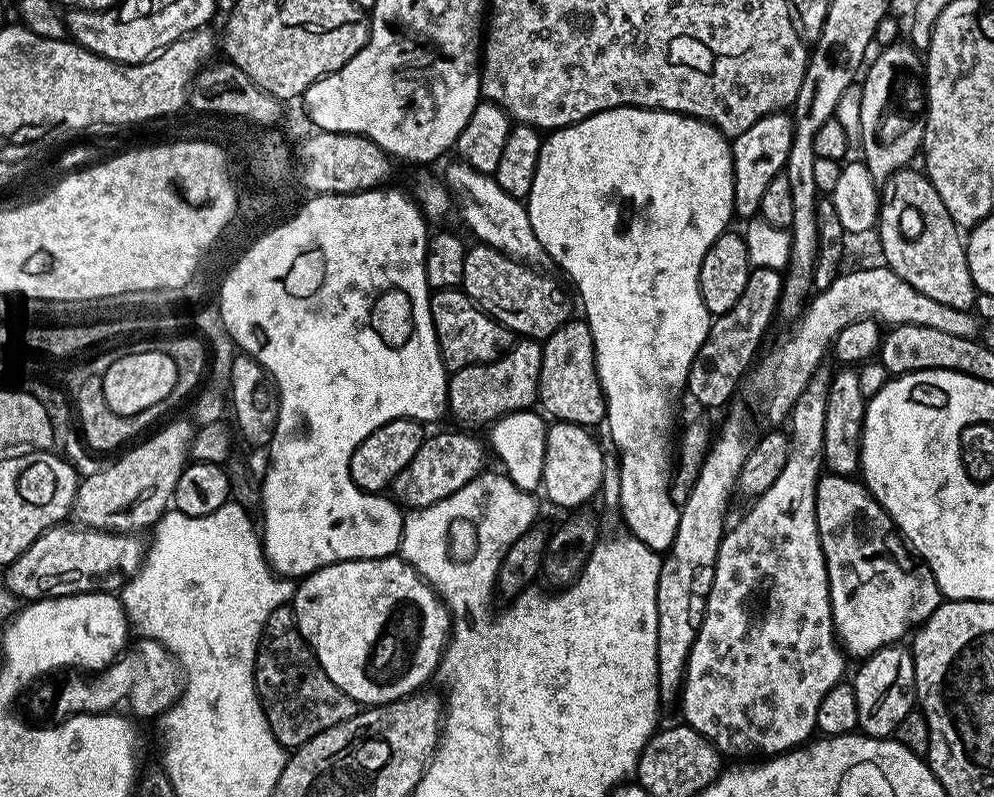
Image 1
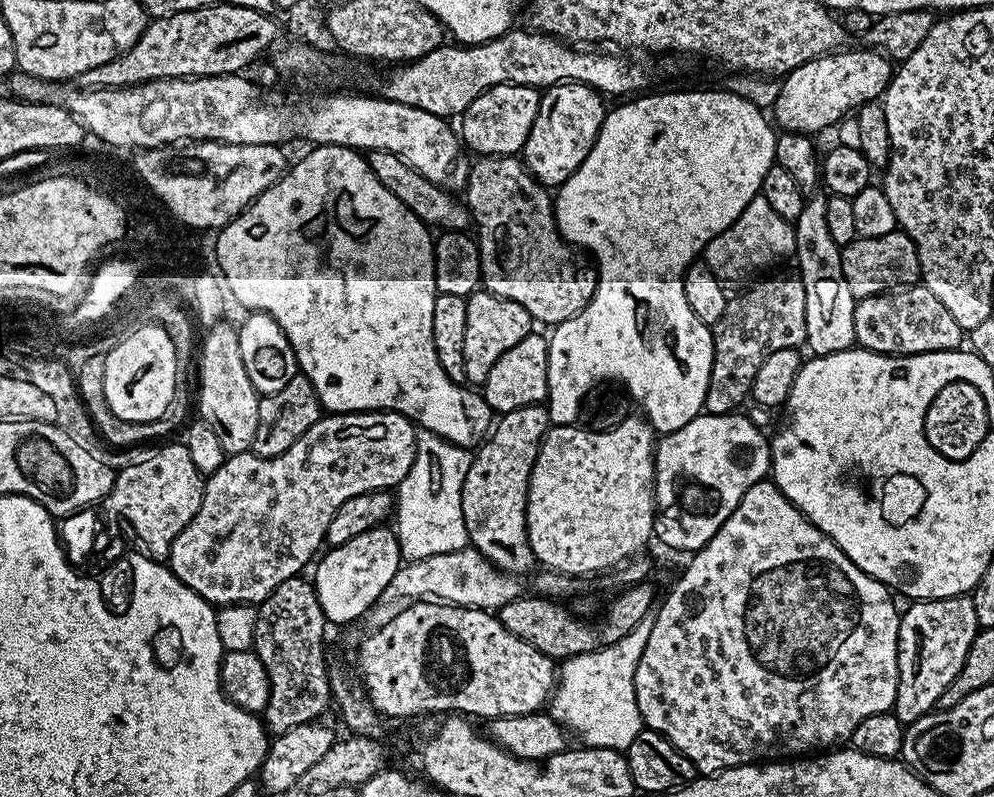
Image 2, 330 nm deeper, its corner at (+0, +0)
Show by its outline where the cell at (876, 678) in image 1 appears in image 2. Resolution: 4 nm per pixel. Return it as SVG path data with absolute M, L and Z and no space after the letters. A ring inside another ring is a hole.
M971 595L952 596L948 600L917 600L907 606L908 609L903 609L898 630L898 690L894 705L896 716L905 726L927 716L939 705L942 690L946 690L946 686L954 682L958 670L962 670L962 662L966 662L966 654L978 631Z

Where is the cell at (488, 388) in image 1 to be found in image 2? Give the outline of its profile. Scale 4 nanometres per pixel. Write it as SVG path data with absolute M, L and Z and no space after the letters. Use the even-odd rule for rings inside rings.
M473 292L466 299L466 342L462 345L462 358L466 362L465 381L472 386L483 386L494 362L498 362L510 346L522 342L522 338L526 338L533 328L532 316L518 306L518 302L510 302L510 298L496 296L493 292Z

